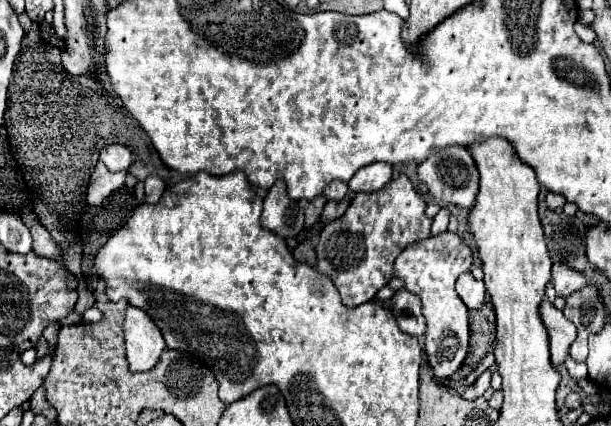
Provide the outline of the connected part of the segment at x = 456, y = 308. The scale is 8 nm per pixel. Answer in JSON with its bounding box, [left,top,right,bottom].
[396,232,472,378]

